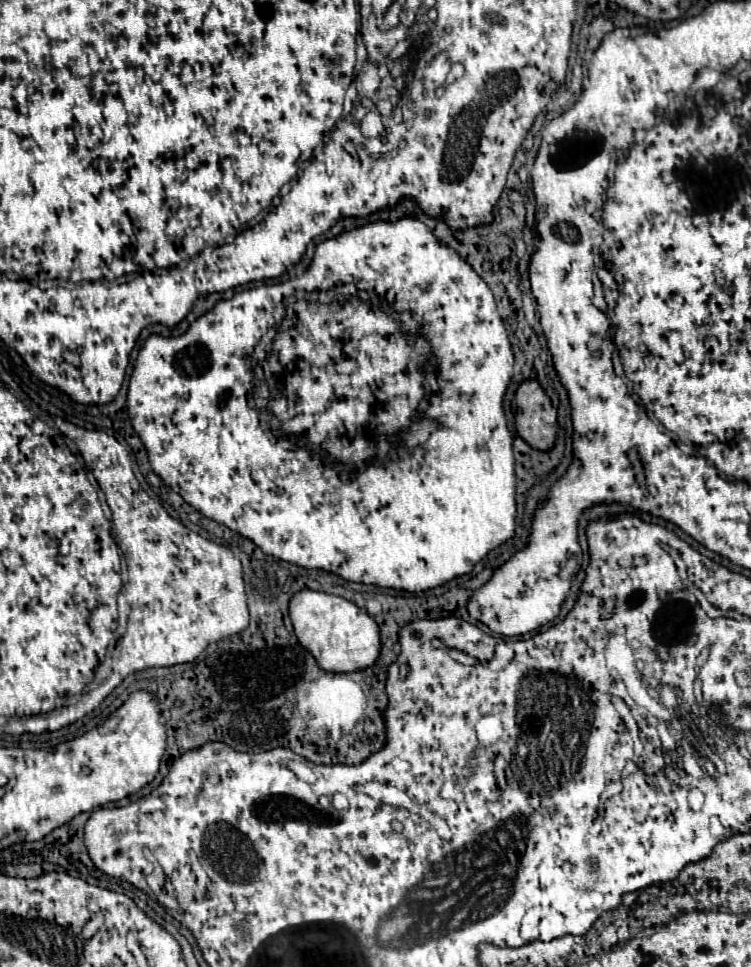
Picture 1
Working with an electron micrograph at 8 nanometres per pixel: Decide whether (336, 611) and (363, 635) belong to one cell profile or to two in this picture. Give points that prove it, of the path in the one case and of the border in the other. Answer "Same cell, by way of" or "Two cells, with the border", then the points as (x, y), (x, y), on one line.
Same cell, by way of (362, 633)

